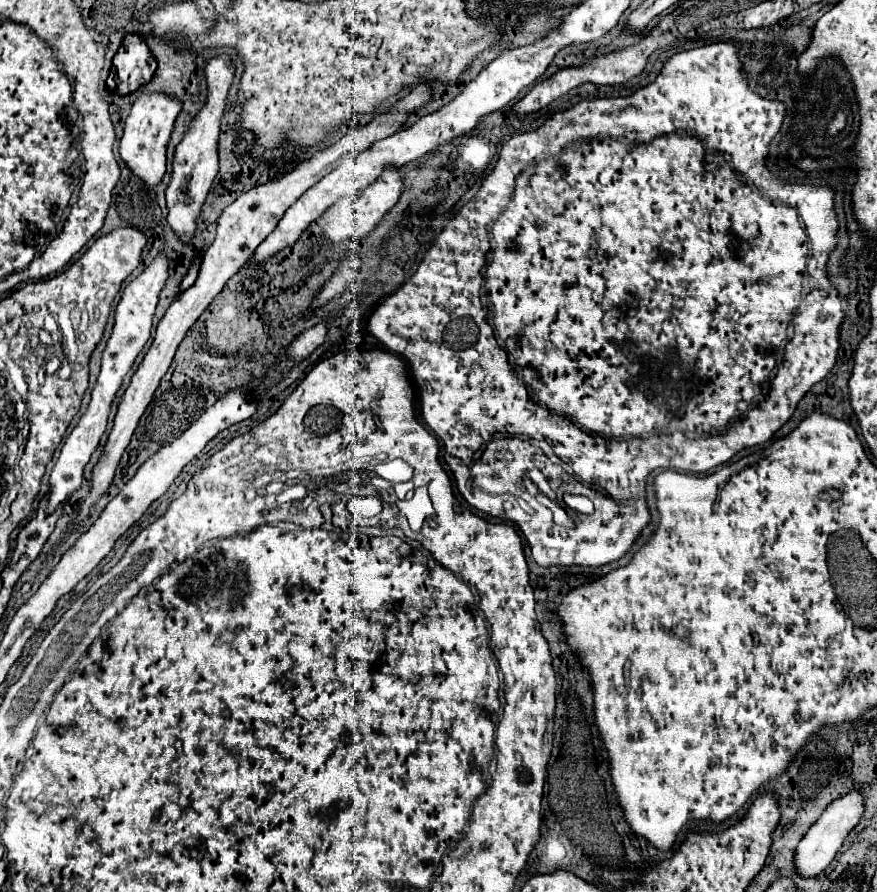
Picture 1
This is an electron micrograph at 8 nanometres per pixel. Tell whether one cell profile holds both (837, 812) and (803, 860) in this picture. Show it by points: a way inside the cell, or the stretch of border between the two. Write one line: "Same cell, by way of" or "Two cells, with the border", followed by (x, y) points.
Same cell, by way of (822, 838)

